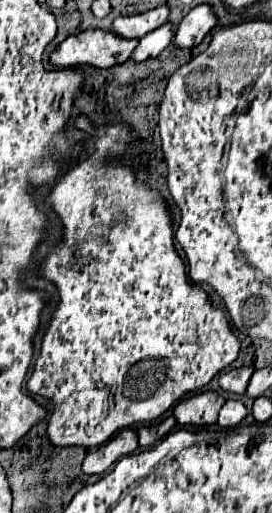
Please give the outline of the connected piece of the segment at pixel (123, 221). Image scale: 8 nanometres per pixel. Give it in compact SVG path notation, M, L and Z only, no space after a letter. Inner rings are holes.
M78 117L76 119L76 127L82 129L82 131L88 131L88 133L94 133L96 135L96 153L92 157L88 157L84 163L72 167L68 173L64 173L56 187L52 189L52 195L48 197L48 203L54 207L54 211L62 217L62 223L64 223L64 243L60 245L60 249L50 255L44 265L42 265L42 271L44 271L44 277L50 279L56 287L58 287L58 295L60 295L60 301L58 301L58 307L54 309L52 313L52 321L50 321L50 327L46 329L44 333L44 339L42 339L42 351L40 351L40 357L36 359L36 365L34 365L34 373L32 377L28 379L28 391L30 393L38 393L38 395L44 395L44 397L52 397L52 403L54 403L54 411L50 415L50 421L48 421L48 437L54 445L58 447L68 447L68 445L78 445L78 447L100 447L102 443L106 443L116 431L124 429L124 427L130 427L134 423L142 423L142 421L154 421L156 417L160 417L164 411L168 411L174 403L178 403L186 393L190 391L196 391L200 387L204 387L216 373L220 373L224 367L228 367L236 357L238 357L238 351L240 351L240 341L236 339L236 335L232 333L226 317L222 311L216 311L212 309L206 293L196 287L196 285L190 285L186 281L186 267L184 267L184 261L180 259L180 255L176 253L174 249L174 243L172 243L172 225L170 225L170 215L166 211L166 205L162 201L162 197L152 191L148 185L144 183L136 183L134 179L134 171L128 169L128 167L120 167L118 163L108 163L112 157L124 153L124 143L128 143L134 133L126 127L126 125L106 125L106 127L100 127L100 129L94 129L90 125L90 121L86 117ZM110 209L118 209L112 217ZM120 217L114 225L110 225L112 219Z

